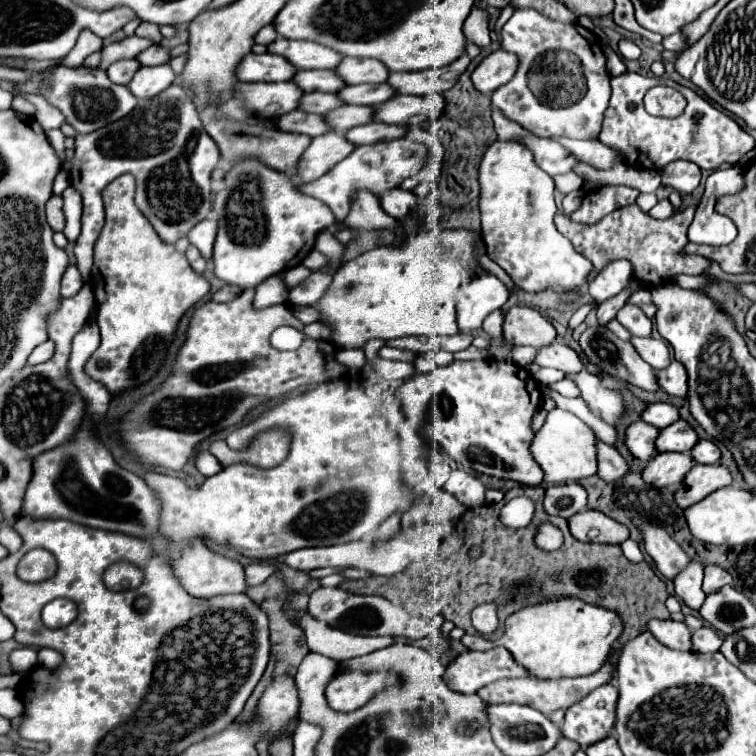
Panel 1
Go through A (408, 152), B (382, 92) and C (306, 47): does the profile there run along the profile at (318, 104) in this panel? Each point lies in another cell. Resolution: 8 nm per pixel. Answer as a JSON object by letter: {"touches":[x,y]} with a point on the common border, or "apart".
{"A":"apart","B":{"touches":[339,98]},"C":"apart"}

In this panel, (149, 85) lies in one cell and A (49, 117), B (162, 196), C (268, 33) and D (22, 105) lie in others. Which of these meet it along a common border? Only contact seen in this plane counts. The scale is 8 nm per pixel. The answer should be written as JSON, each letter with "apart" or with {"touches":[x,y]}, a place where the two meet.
{"A":"apart","B":{"touches":[159,93]},"C":"apart","D":"apart"}

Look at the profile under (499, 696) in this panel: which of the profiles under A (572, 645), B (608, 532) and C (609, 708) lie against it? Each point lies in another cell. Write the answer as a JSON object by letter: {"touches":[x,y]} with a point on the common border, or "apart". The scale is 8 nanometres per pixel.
{"A":{"touches":[576,676]},"B":"apart","C":{"touches":[588,694]}}

